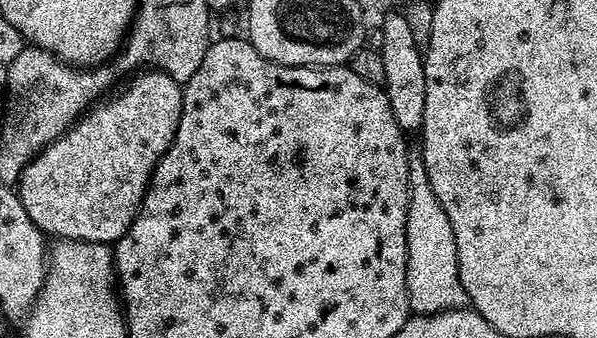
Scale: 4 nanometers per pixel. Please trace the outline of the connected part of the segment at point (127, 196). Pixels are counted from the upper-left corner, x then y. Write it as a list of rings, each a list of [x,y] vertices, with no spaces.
[[[155,67],[137,72],[128,83],[121,93],[93,105],[22,171],[20,202],[41,233],[107,246],[128,234],[152,172],[174,143],[184,98],[181,82]]]

